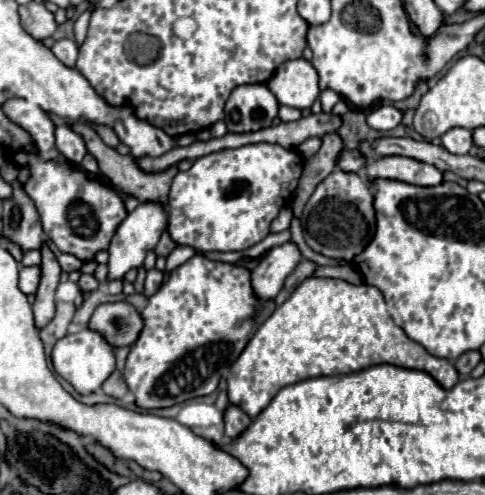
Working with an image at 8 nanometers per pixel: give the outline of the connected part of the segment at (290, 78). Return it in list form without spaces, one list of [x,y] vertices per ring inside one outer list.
[[[304,58],[282,64],[282,68],[278,68],[278,72],[274,72],[274,76],[268,80],[268,88],[276,96],[278,104],[298,110],[310,108],[320,94],[318,74]]]

